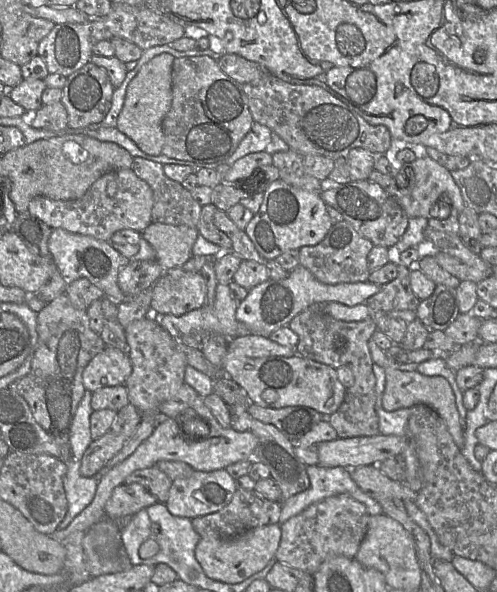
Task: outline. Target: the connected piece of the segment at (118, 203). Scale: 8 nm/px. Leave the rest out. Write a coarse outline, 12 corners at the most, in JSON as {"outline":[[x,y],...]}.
{"outline":[[130,168],[76,200],[34,197],[51,229],[111,242],[151,223],[153,193]]}

